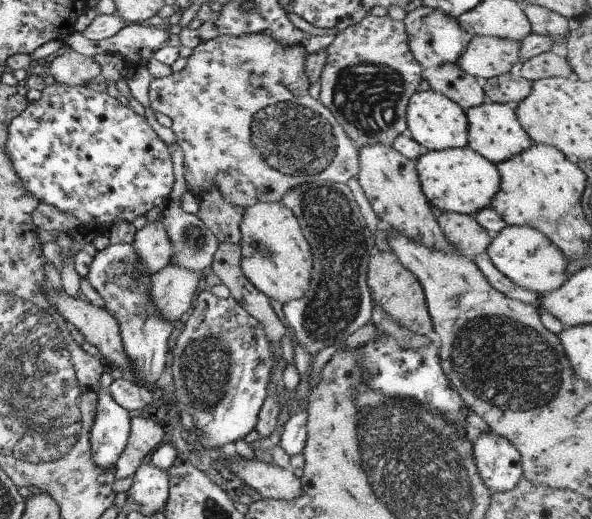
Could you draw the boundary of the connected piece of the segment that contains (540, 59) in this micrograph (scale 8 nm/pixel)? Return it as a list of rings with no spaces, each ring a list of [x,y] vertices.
[[[550,51],[533,56],[524,62],[520,74],[530,82],[536,82],[545,78],[570,78],[574,72],[567,57],[559,56]]]

